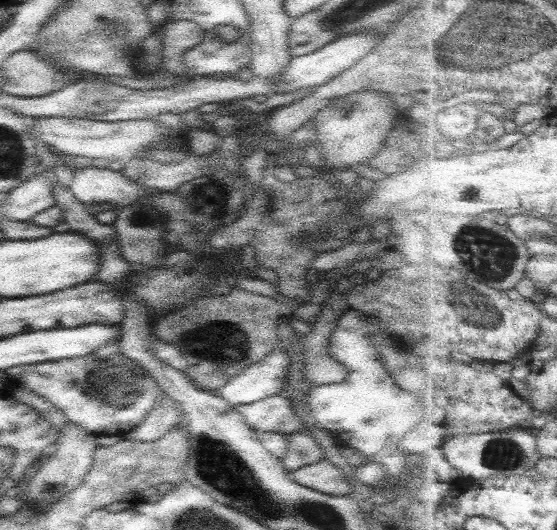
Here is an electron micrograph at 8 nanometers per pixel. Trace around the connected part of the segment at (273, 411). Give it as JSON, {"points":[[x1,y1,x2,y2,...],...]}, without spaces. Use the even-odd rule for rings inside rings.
{"points":[[282,394,264,398,263,400,256,401,256,403,242,404,237,408,244,416,246,423,249,423,256,432,268,431,288,435,304,429,300,418,292,407,292,401,289,398,284,397]]}

